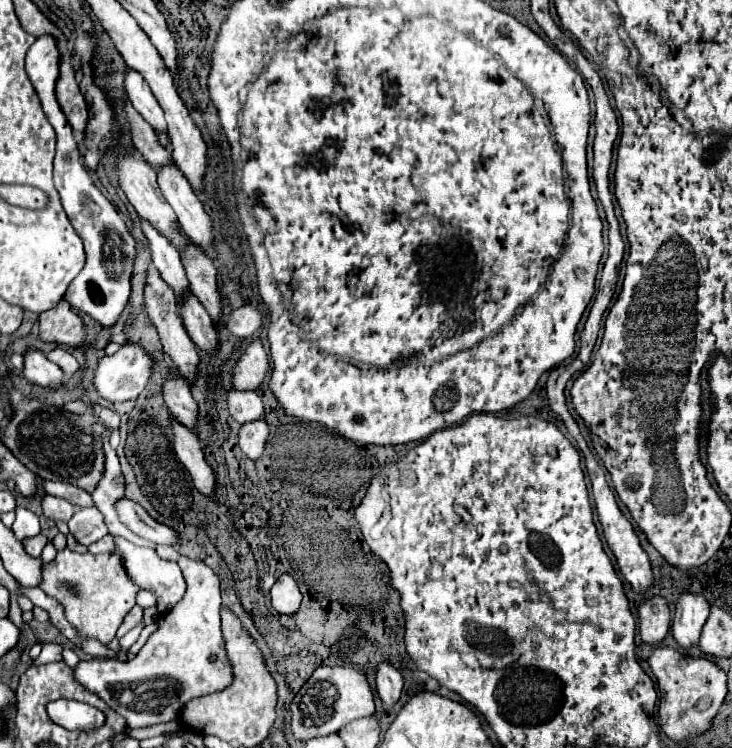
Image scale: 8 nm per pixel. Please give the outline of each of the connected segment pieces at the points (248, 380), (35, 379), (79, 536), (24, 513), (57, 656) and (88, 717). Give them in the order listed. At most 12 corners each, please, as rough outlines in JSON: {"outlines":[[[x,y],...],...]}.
{"outlines":[[[253,339],[231,369],[237,389],[257,389],[267,355]],[[27,349],[21,375],[41,387],[63,385],[61,367]],[[75,509],[67,521],[71,535],[89,545],[107,527],[95,509]],[[17,507],[13,535],[19,541],[39,533],[39,517]],[[47,643],[33,665],[61,661],[61,649]],[[69,699],[47,705],[49,719],[69,731],[105,725],[105,713]]]}

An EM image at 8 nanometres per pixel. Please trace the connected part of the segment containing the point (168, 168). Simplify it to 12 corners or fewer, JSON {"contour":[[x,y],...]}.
{"contour":[[175,161],[157,183],[183,231],[213,259],[211,221]]}

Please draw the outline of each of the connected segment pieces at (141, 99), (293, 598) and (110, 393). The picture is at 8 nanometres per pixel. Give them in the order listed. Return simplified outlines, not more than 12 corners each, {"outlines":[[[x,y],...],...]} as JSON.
{"outlines":[[[125,69],[129,101],[155,131],[165,131],[163,109],[145,79]],[[281,575],[269,591],[279,615],[293,615],[301,591],[291,575]],[[123,345],[99,359],[93,387],[109,403],[137,399],[155,363]]]}

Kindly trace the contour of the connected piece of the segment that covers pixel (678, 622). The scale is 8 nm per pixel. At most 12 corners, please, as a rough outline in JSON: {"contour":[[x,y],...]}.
{"contour":[[685,591],[675,603],[673,637],[681,647],[699,643],[709,603]]}

